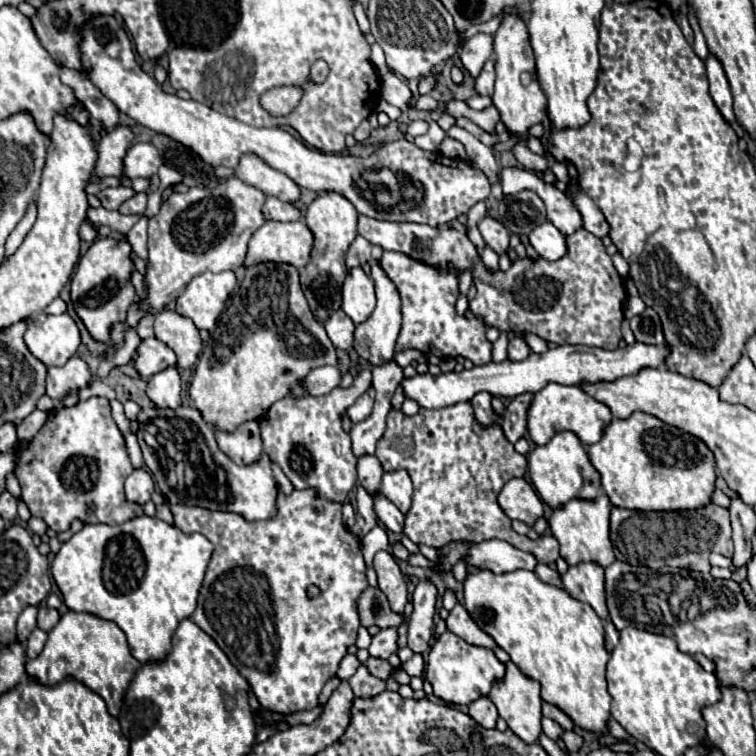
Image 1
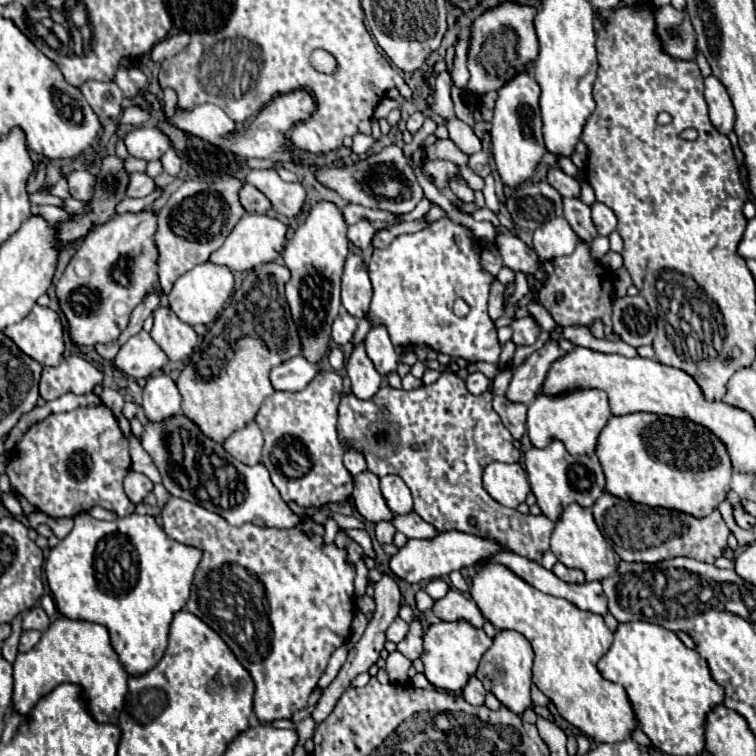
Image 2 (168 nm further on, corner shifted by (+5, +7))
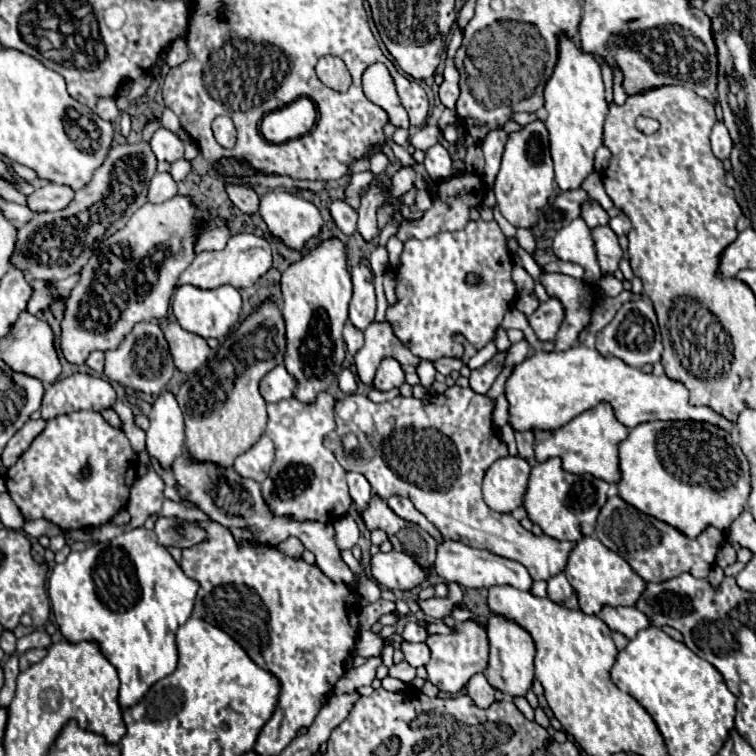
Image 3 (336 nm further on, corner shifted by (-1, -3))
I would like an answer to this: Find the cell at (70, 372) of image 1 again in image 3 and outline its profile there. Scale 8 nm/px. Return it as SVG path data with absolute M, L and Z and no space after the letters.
M73 374L45 388L45 396L41 402L41 418L49 420L59 414L77 410L103 412L107 408L113 408L115 400L115 390L107 380L89 374Z

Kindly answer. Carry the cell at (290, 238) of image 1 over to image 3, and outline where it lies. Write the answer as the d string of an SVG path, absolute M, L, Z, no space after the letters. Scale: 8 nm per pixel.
M243 232L243 234L235 234L221 252L197 254L197 258L191 262L191 266L179 276L177 286L191 284L197 288L211 290L211 288L229 284L233 288L247 288L247 286L255 284L271 268L271 264L273 264L273 256L271 256L271 248L269 248L267 240Z

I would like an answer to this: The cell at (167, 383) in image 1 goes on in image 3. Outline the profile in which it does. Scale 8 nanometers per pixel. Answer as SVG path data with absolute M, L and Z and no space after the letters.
M165 392L155 400L149 422L147 452L161 464L161 468L169 470L173 460L183 454L185 440L183 412L171 392Z

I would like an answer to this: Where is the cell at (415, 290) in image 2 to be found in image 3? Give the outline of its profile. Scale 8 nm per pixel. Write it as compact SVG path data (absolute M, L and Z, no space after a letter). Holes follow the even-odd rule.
M495 220L491 222L469 222L465 230L459 232L441 232L437 236L431 236L427 240L407 240L401 264L397 268L397 304L387 308L387 320L393 324L395 334L401 342L409 344L409 350L423 360L439 360L443 356L449 358L461 358L463 346L455 342L455 336L465 336L477 350L481 350L493 336L497 326L501 324L505 312L513 306L517 298L517 288L511 278L513 270L513 258L507 250L505 236ZM475 272L481 276L481 284L467 286L465 274Z

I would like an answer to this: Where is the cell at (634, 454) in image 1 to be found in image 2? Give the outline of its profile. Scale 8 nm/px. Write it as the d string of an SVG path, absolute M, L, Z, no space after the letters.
M647 412L611 416L599 434L595 456L603 466L609 494L699 518L711 514L725 500L733 474L725 446L707 428Z

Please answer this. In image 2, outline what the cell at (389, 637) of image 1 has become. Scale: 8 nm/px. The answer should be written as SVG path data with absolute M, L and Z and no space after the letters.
M395 618L395 620L391 622L391 626L387 628L385 636L387 636L387 640L391 640L391 642L395 642L395 644L397 644L397 642L401 642L401 640L405 638L407 630L409 630L407 622L403 622L401 618Z

